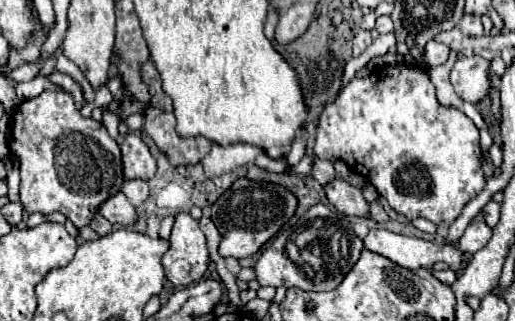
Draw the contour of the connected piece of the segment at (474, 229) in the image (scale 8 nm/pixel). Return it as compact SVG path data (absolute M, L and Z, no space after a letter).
M475 219L469 223L469 227L465 229L465 233L461 235L459 239L459 247L465 251L465 253L475 253L479 249L483 249L491 239L491 227L487 227L485 221L481 219Z

